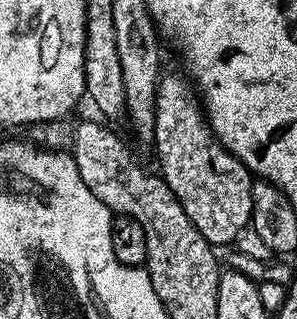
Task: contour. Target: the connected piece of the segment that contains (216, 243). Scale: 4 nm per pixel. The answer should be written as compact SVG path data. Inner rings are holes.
M161 73L156 89L152 142L160 161L158 174L190 216L190 224L213 248L221 248L235 243L239 232L250 226L254 175L212 134L193 83L180 74Z

